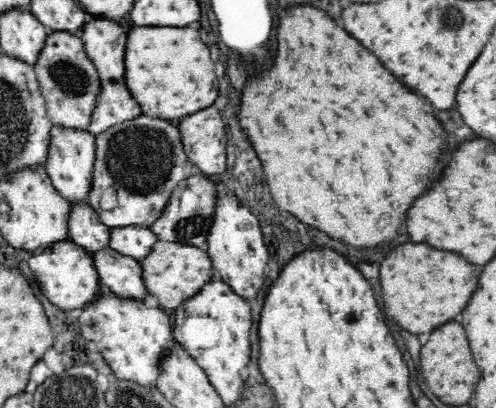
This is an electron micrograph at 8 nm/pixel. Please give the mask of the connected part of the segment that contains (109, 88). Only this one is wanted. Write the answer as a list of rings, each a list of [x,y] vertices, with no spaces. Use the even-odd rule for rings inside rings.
[[[117,77],[100,78],[87,129],[94,135],[112,124],[138,114],[138,104],[130,96],[122,80],[117,80]]]

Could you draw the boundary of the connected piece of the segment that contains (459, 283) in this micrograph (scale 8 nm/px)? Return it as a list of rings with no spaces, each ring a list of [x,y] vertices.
[[[398,244],[380,264],[384,310],[412,334],[432,332],[442,320],[452,320],[462,311],[477,277],[476,266],[458,254],[434,250],[428,244]]]

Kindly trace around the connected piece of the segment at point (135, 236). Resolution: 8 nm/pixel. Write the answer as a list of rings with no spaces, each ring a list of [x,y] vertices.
[[[141,224],[110,226],[108,236],[107,246],[139,261],[150,252],[151,244],[157,241],[157,236],[149,227]]]

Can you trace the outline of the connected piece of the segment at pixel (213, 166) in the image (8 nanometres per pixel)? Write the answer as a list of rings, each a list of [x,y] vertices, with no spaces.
[[[216,106],[182,118],[180,132],[188,159],[199,172],[219,177],[226,171],[228,130]]]

